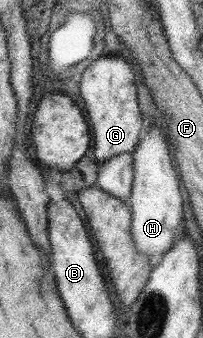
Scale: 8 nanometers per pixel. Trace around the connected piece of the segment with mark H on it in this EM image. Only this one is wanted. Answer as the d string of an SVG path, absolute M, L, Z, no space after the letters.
M149 125L145 129L145 136L137 142L132 155L132 182L130 196L125 201L128 206L131 221L131 240L137 253L144 255L149 260L149 265L153 267L158 264L162 255L173 247L179 236L184 231L184 221L181 212L181 195L179 194L178 177L171 158L171 147L169 147L163 130L154 125Z

